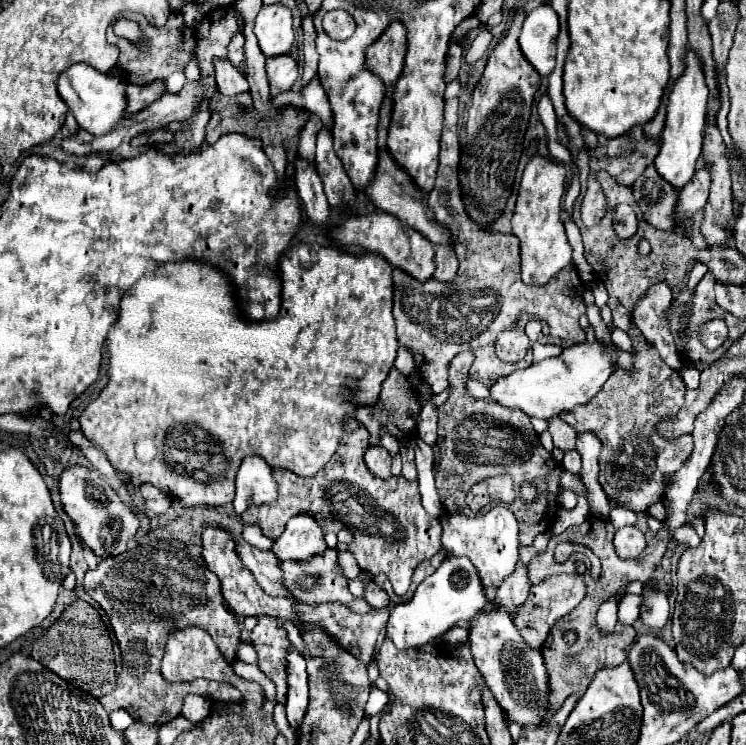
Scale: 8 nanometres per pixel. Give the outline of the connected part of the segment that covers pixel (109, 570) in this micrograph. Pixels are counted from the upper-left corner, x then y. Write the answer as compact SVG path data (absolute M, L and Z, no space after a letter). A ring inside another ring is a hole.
M158 538L150 544L138 544L136 548L126 550L120 556L110 556L110 558L102 560L96 570L88 570L86 578L84 578L84 588L86 588L86 592L90 592L90 596L94 596L96 592L102 592L102 594L108 596L108 598L102 600L100 606L108 612L114 634L116 634L116 638L120 642L120 650L122 650L124 668L118 674L118 686L116 686L116 690L112 690L110 694L100 698L100 702L106 706L108 712L112 712L116 708L126 708L134 716L136 722L162 726L168 720L180 716L182 702L184 702L186 694L198 694L198 696L204 696L206 700L226 702L226 704L244 702L240 690L236 690L228 682L214 682L214 680L196 678L192 682L180 682L178 684L178 682L164 680L164 676L160 672L164 646L176 630L192 628L192 626L202 628L202 630L210 630L212 640L216 640L216 646L224 654L224 660L230 662L230 664L234 664L238 660L236 650L242 644L240 624L238 624L234 612L224 604L218 576L212 574L212 570L208 570L206 562L200 554L196 554L196 556L192 554L192 548L188 544L178 542L178 540L166 540L166 538Z

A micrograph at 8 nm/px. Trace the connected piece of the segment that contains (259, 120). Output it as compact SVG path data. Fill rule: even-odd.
M292 104L280 106L278 108L278 116L260 116L254 108L244 108L244 110L224 108L224 110L214 112L210 116L210 122L206 126L206 142L208 144L214 144L222 134L228 134L228 132L242 132L242 134L248 134L252 138L262 138L264 150L272 158L272 164L276 166L276 172L278 174L284 174L286 164L288 164L288 140L298 138L300 130L308 122L308 118L310 118L310 112L308 110L296 108Z

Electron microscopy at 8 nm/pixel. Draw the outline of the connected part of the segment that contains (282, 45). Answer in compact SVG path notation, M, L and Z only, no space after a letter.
M284 4L262 6L254 30L264 56L272 58L290 52L290 46L294 42L294 30L292 12L288 6Z

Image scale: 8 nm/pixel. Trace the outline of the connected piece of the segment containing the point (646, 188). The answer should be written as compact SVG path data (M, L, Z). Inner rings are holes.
M648 166L648 170L644 170L644 174L640 174L640 178L632 184L634 190L634 198L640 206L640 210L644 212L644 220L658 228L658 230L686 230L686 234L690 234L690 228L694 224L692 218L684 218L684 222L678 222L674 218L674 208L678 204L680 198L680 190L676 190L674 186L670 186L670 182L666 182L656 166Z

